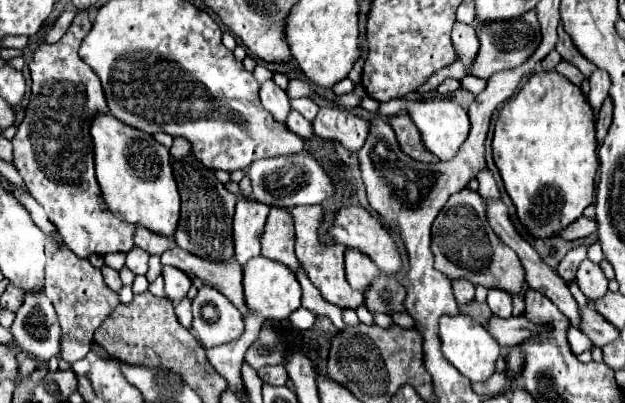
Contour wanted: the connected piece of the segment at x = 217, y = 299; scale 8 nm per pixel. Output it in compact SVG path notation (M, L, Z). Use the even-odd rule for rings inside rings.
M203 286L193 300L193 330L205 348L213 348L243 334L243 316L219 290Z

